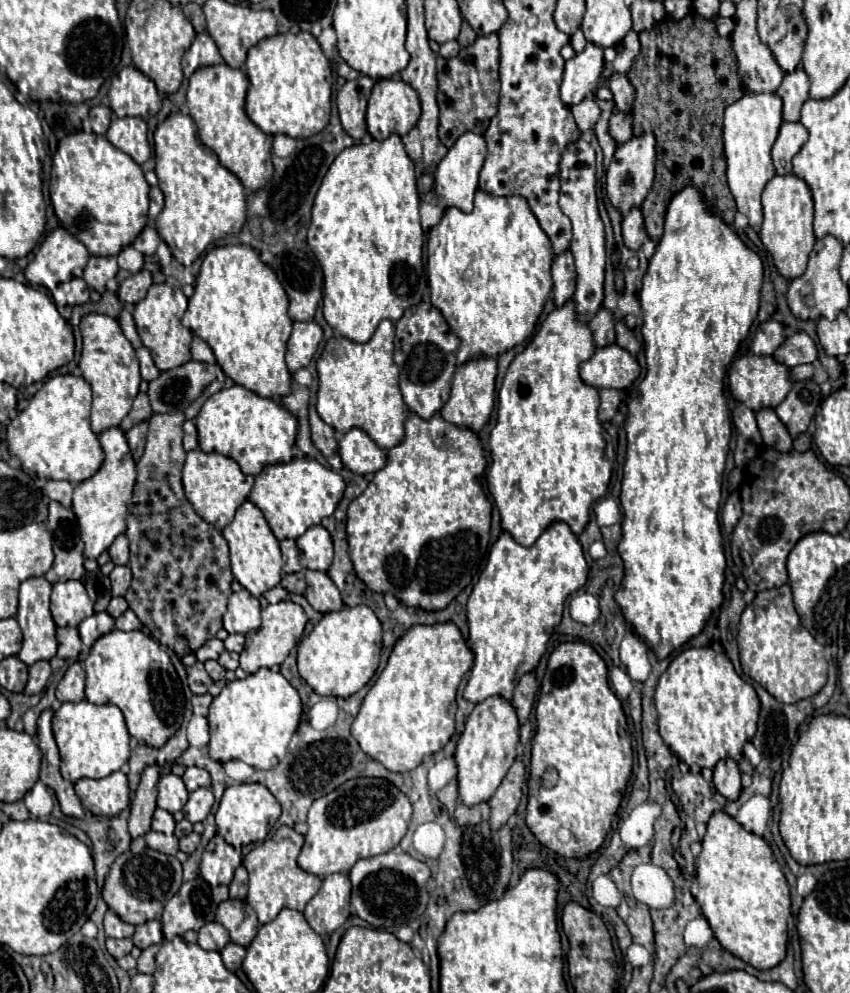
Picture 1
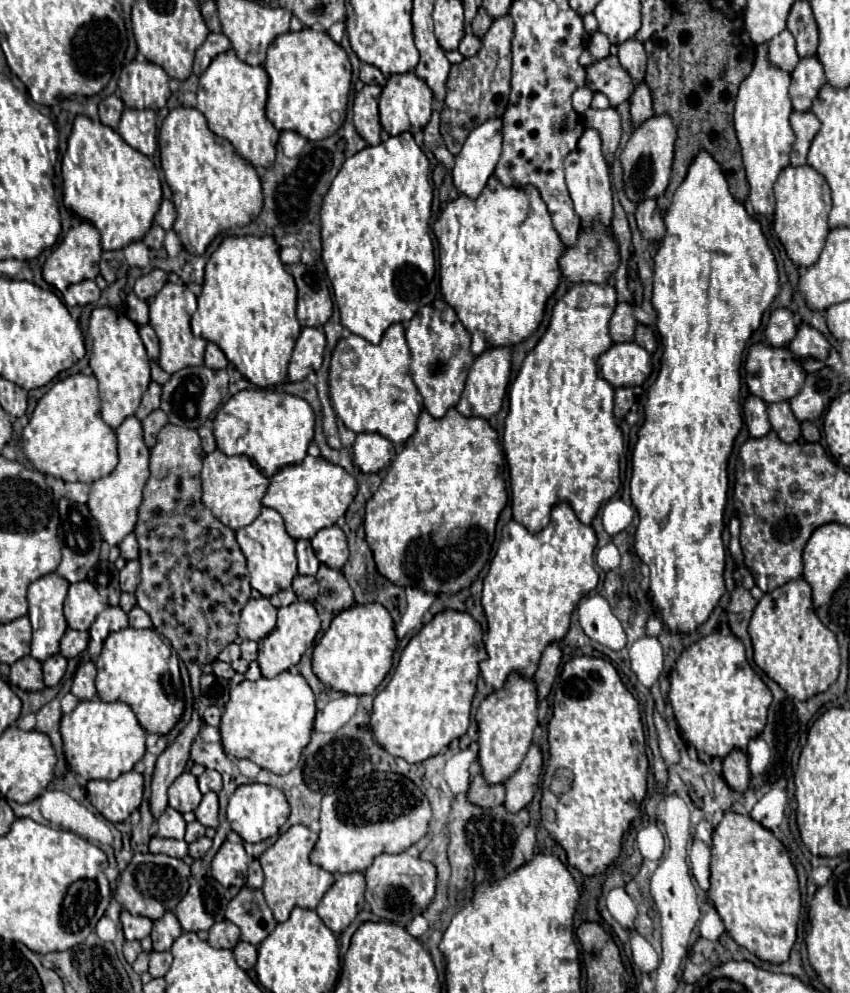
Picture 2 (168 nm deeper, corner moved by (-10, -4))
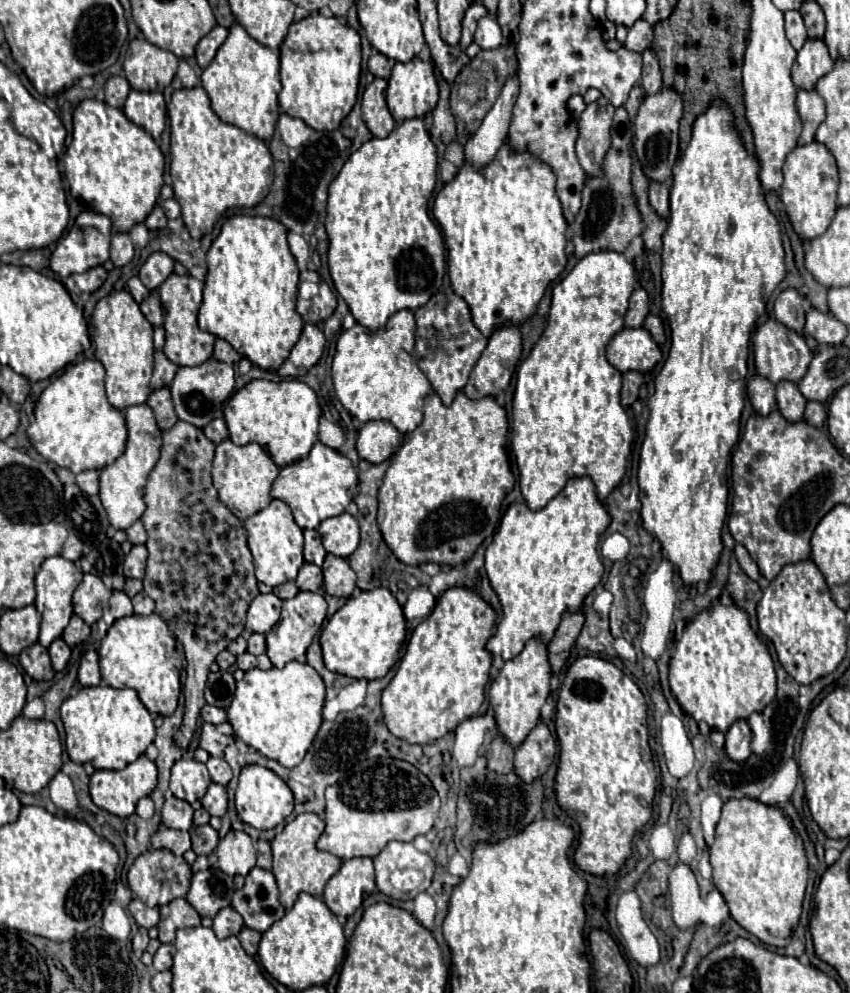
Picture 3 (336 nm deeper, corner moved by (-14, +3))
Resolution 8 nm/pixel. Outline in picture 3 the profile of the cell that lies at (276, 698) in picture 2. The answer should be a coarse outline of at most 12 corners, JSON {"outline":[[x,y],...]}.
{"outline":[[302,661],[246,671],[226,709],[246,745],[296,767],[322,725]]}

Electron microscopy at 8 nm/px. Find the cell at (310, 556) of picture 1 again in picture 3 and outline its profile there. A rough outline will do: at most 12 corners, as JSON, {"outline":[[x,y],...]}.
{"outline":[[348,513],[322,521],[318,533],[326,551],[350,557],[360,539]]}

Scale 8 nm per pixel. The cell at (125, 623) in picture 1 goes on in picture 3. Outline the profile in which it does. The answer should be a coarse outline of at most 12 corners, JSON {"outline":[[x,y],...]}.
{"outline":[[144,591],[132,597],[136,615],[154,613],[154,601]]}

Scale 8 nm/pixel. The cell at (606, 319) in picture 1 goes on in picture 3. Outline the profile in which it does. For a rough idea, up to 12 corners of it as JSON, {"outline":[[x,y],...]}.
{"outline":[[640,287],[630,297],[626,327],[642,327],[648,293]]}

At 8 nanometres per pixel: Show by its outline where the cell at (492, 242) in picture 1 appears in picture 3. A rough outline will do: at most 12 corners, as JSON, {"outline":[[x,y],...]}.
{"outline":[[508,141],[434,199],[490,337],[566,267],[556,175]]}

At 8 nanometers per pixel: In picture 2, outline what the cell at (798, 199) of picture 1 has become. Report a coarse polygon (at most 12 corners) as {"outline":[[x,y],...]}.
{"outline":[[808,164],[774,184],[774,232],[816,264],[830,232],[826,180]]}

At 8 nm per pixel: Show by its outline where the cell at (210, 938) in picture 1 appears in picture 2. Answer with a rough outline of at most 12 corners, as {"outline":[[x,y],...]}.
{"outline":[[222,920],[210,928],[212,948],[232,950],[240,940],[240,928]]}

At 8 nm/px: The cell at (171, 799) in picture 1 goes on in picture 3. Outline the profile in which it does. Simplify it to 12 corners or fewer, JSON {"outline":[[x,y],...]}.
{"outline":[[188,757],[172,765],[170,791],[188,803],[212,783],[204,763]]}

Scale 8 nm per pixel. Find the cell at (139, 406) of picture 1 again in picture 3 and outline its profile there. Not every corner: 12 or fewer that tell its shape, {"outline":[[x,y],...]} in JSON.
{"outline":[[162,349],[154,355],[152,389],[172,383],[178,371]]}

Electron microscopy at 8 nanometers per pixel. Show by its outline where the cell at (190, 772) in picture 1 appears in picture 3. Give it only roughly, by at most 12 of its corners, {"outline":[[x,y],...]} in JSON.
{"outline":[[210,757],[206,763],[214,783],[228,785],[232,769],[226,761]]}

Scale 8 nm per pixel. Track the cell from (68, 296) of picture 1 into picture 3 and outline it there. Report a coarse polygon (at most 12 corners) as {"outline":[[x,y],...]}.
{"outline":[[104,267],[70,275],[69,292],[92,293],[106,279]]}

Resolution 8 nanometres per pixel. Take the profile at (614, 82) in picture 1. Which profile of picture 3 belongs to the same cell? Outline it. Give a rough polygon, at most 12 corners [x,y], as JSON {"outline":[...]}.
{"outline":[[638,19],[624,41],[630,51],[646,51],[654,41],[654,29]]}

